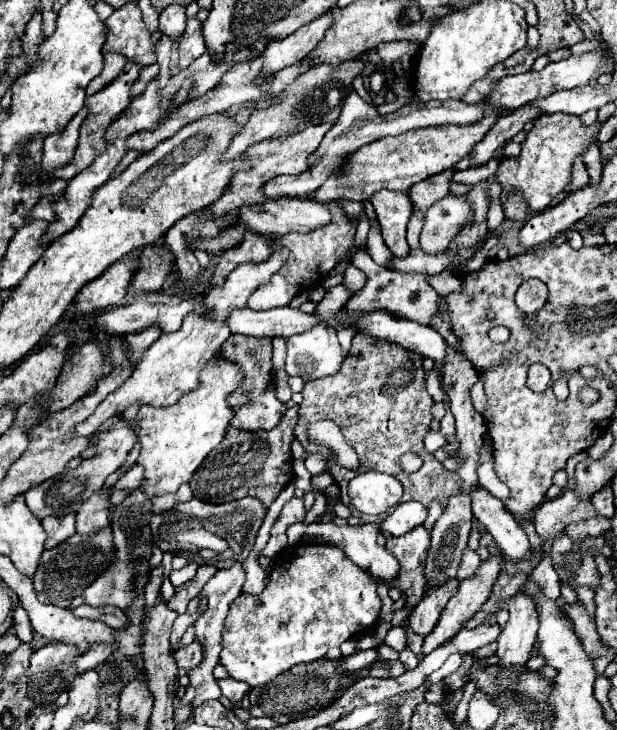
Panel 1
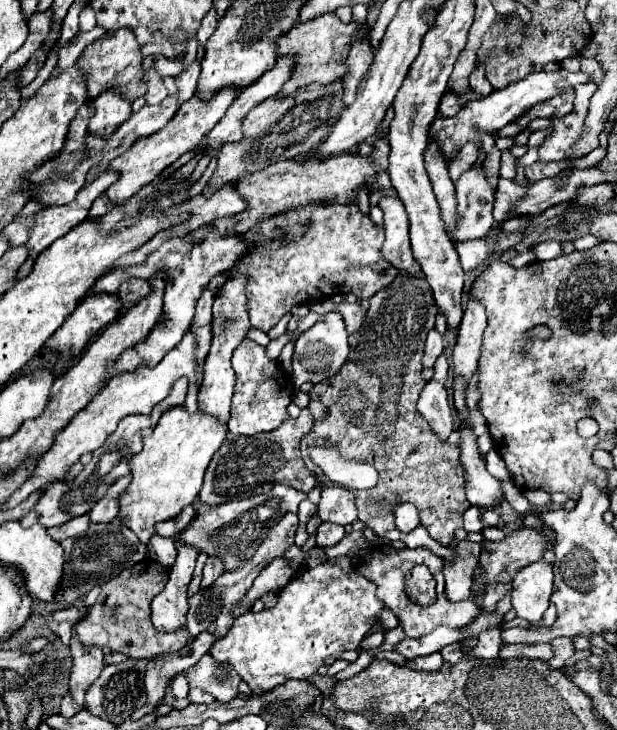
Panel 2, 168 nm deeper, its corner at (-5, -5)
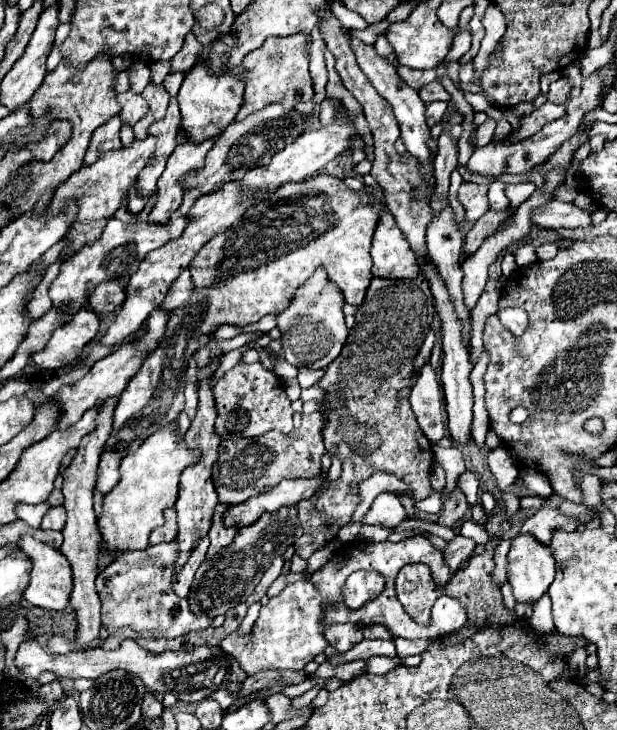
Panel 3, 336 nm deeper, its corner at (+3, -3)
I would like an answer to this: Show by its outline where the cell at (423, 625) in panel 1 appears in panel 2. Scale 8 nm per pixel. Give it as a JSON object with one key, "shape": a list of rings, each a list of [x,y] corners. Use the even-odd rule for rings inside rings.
{"shape":[[[461,540],[455,544],[455,560],[445,562],[443,568],[447,600],[461,602],[471,596],[473,574],[479,562],[479,552],[481,552],[481,544],[469,540]]]}

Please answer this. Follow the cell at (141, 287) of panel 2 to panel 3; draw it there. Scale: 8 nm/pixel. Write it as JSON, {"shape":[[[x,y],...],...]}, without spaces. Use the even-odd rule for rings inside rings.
{"shape":[[[103,282],[91,292],[87,308],[95,310],[97,314],[105,314],[105,312],[117,310],[123,304],[123,300],[125,300],[125,292],[119,284]]]}

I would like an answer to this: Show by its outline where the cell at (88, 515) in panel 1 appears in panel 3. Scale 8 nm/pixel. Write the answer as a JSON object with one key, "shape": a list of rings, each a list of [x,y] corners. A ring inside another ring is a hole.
{"shape":[[[105,450],[101,454],[101,462],[99,462],[99,470],[97,470],[97,490],[101,490],[103,494],[107,494],[117,482],[119,482],[119,462],[121,456],[117,452],[109,452]]]}

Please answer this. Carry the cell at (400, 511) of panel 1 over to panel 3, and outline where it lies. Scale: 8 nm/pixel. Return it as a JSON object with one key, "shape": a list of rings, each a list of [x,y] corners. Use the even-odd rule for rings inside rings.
{"shape":[[[379,494],[369,508],[369,512],[363,516],[361,524],[379,524],[395,528],[407,518],[407,512],[403,504],[399,502],[397,494]]]}

